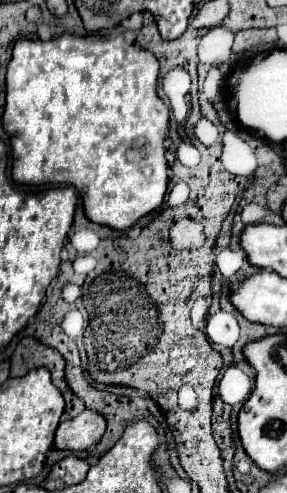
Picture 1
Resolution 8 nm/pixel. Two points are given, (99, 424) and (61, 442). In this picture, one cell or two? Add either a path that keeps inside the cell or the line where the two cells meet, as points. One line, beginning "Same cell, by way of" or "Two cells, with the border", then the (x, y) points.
Same cell, by way of (79, 428)

